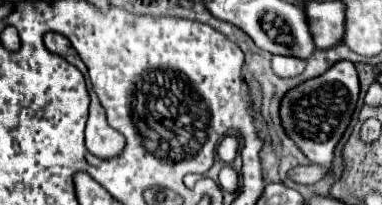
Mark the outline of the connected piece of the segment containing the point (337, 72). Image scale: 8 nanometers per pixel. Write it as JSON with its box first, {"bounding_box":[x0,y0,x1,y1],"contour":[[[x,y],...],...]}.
{"bounding_box":[279,61,359,165],"contour":[[[339,61],[331,65],[323,75],[303,81],[301,85],[287,91],[287,95],[281,99],[279,109],[281,125],[311,163],[329,165],[333,159],[333,149],[351,121],[357,97],[359,97],[359,79],[355,65]]]}

